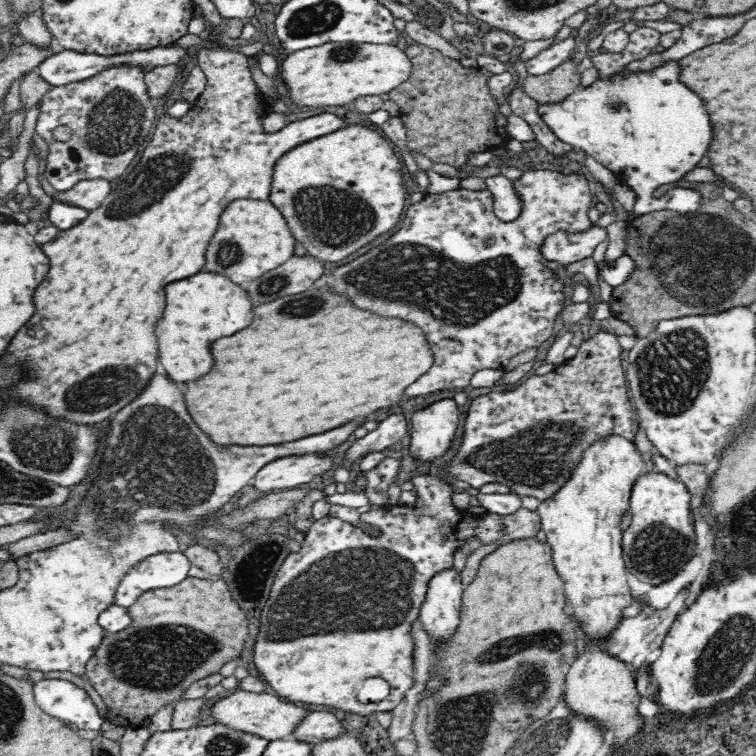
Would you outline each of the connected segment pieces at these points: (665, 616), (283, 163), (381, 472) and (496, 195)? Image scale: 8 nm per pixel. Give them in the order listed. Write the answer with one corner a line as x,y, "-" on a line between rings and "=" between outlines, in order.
687,585
677,592
675,598
670,602
667,608
650,610
648,614
643,611
634,612
632,615
628,614
624,623
621,624
620,630
613,636
610,649
624,660
629,660
629,663
633,664
634,670
638,672
637,669
645,662
646,656
648,656
652,650
658,650
658,648
660,648
668,629
679,615
678,612
685,612
686,608
684,608
684,606
686,606
690,594
692,594
692,586
=
348,126
346,130
324,136
306,148
290,152
288,158
282,157
274,171
272,196
269,199
286,216
290,230
306,248
308,256
320,262
340,262
364,246
372,245
376,238
392,232
400,224
408,196
402,163
377,131
=
384,457
376,467
365,474
366,490
363,494
366,496
370,508
388,507
392,501
388,495
388,489
394,482
394,478
398,476
403,461
=
499,174
485,178
486,186
493,200
493,212
503,222
514,222
522,214
523,200
515,189
513,180

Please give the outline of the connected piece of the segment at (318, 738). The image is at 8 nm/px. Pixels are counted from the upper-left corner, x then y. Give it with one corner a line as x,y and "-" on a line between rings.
314,711
305,718
304,723
294,732
293,738
306,742
321,743
346,735
346,726
332,712

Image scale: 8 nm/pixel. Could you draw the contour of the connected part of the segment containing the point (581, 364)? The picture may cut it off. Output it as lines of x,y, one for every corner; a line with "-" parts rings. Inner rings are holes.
600,331
593,337
582,336
577,341
577,350
574,357
566,360
562,365
558,365
554,372
548,374
538,375
534,374
527,380
520,384
514,390
500,390
496,388
486,395
476,397
469,408
469,413
465,419
464,437
461,449
459,450
455,459
450,463
447,471
455,478
464,480
471,484
471,489
477,490
482,486
490,483
503,484
508,486
518,496
532,496
537,500
546,501
552,500
562,488
566,488
566,483
573,479
573,474
577,471
578,467
582,466
582,462
586,458
586,454
592,450
592,447
598,444
605,443
606,440
613,439
618,436
619,439
626,440
628,444
635,444
636,436
640,430
637,412
632,408
632,401
629,397
628,384
626,384
627,375
624,375
624,368
622,361
624,360
625,349
620,345
621,338
616,334
608,333
608,331

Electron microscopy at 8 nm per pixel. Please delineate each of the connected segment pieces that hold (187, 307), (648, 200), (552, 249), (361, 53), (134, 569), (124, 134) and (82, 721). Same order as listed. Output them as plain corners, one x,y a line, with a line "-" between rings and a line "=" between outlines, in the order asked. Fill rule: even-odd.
198,273
190,280
178,280
166,290
168,304
158,320
158,358
172,382
188,384
206,376
214,366
212,344
246,328
252,320
250,296
222,274
=
663,57
658,64
652,65
651,68
620,68
616,72
602,76
602,78
594,79
594,82
586,87
579,87
558,102
558,104
539,107
539,113
542,115
544,122
548,123
548,126
560,140
575,146
576,149
584,150
586,156
594,158
598,164
602,164
604,168
614,173
614,178
616,178
618,185
626,186
626,188
630,188
636,194
634,210
637,216
648,214
654,210
658,211
660,207
655,194
658,188
662,188
662,185
685,179
690,172
707,163
711,154
709,148
712,146
714,130
712,130
710,114
706,110
705,100
693,88
690,88
681,80
683,68
684,64
681,64
681,59
673,57
=
592,227
585,234
571,235
564,231
550,236
545,242
544,255
547,260
555,260
562,265
590,257
594,248
608,238
605,228
=
327,42
312,48
292,51
281,64
282,79
290,87
289,96
296,105
303,106
346,105
361,96
389,94
411,80
413,72
414,63
405,51
404,45
385,42
=
184,552
158,553
134,564
122,576
115,596
116,603
130,608
145,592
180,584
191,568
=
118,67
113,70
102,71
100,75
54,86
48,95
41,100
40,112
35,132
42,140
48,142
45,178
57,192
69,191
79,180
90,178
107,178
112,180
120,176
138,152
140,144
146,136
154,130
156,120
156,99
150,94
146,85
145,72
136,68
-
64,125
72,133
66,142
58,142
53,135
54,129
=
58,678
32,683
37,706
46,714
66,721
80,730
102,730
106,717
100,716
84,689

